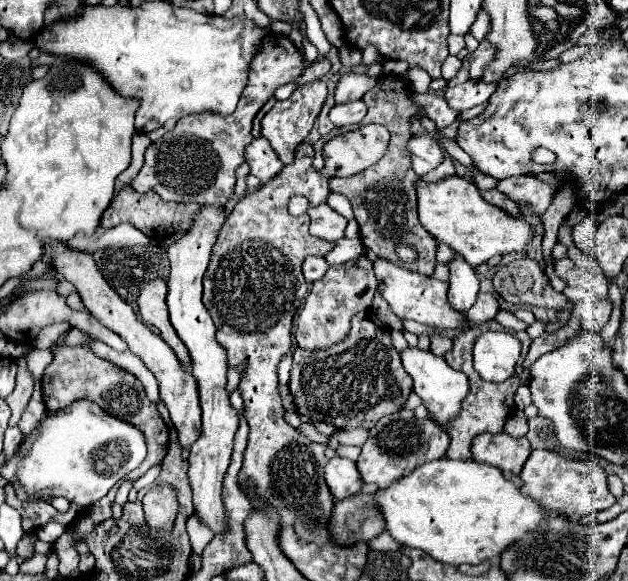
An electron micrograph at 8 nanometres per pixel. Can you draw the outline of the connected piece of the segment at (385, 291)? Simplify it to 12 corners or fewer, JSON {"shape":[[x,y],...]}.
{"shape":[[378,258],[378,290],[392,312],[440,330],[462,330],[448,282]]}

